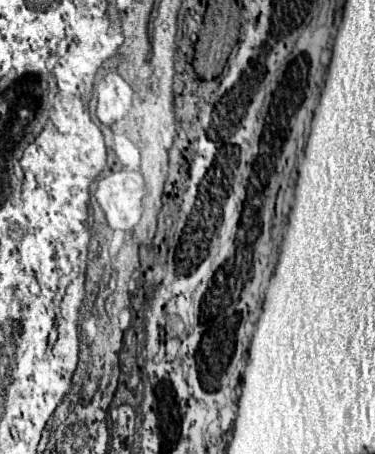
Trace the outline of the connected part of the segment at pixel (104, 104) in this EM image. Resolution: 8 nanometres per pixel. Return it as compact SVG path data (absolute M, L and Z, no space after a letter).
M107 73L101 83L97 85L97 109L95 115L99 123L111 127L117 123L131 107L131 87L129 83L117 75L117 73Z

